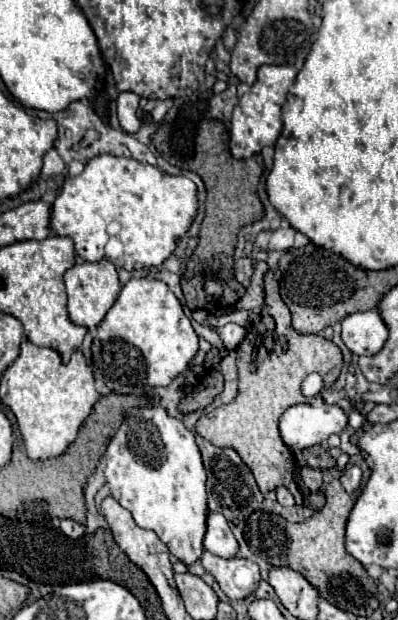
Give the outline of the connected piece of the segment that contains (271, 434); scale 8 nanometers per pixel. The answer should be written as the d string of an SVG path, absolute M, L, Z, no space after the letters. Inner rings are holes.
M271 270L265 274L265 312L275 320L275 334L279 338L287 338L287 348L279 348L267 354L239 354L237 348L239 394L227 406L219 406L207 416L201 416L197 422L197 434L201 434L219 448L235 448L255 474L261 492L287 486L293 492L295 502L303 504L303 496L295 484L295 456L279 436L279 418L289 406L309 402L309 398L301 394L301 382L307 374L319 372L323 379L323 388L329 390L333 382L339 378L343 354L339 346L327 338L315 334L299 334L297 330L293 330L291 312L281 300L279 282L275 280Z

